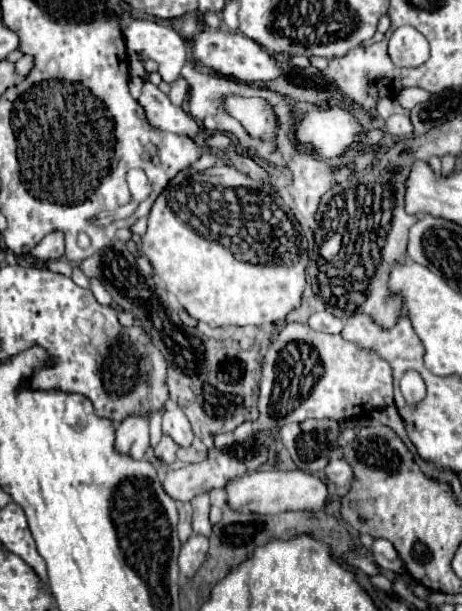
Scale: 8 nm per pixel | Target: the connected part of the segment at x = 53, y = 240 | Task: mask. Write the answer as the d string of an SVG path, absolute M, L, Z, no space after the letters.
M54 231L46 235L32 251L28 251L28 257L34 261L48 261L48 259L62 259L64 257L64 235L60 231Z

